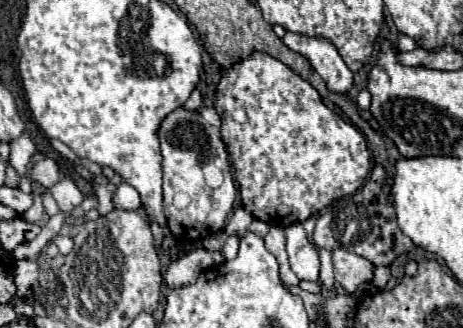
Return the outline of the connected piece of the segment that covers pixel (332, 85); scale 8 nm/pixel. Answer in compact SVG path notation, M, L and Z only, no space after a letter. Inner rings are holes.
M286 33L282 41L286 47L302 53L312 63L312 67L324 79L328 91L344 95L352 89L352 71L346 67L342 57L338 55L338 49L330 41L296 33Z

